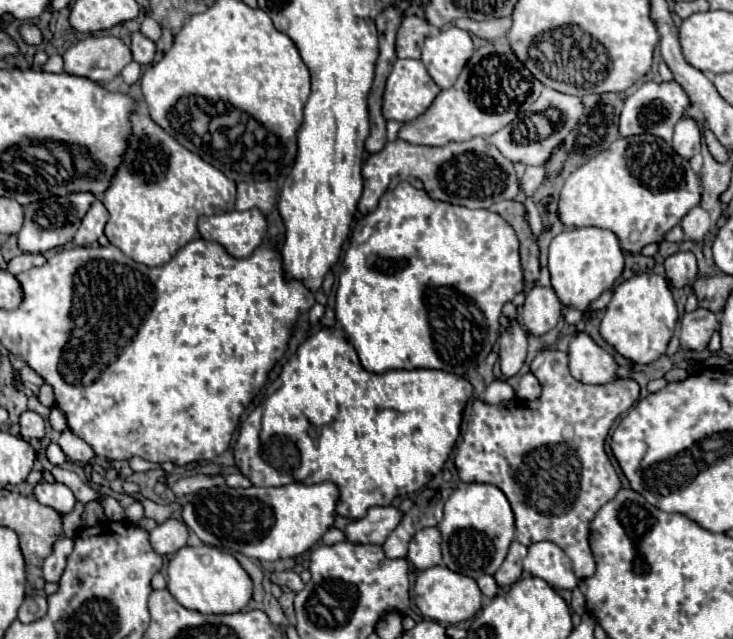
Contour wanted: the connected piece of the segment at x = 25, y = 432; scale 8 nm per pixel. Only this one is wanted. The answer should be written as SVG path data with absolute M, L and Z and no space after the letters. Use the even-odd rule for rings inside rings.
M23 412L21 414L21 436L25 440L31 440L31 438L37 438L37 440L43 440L45 438L45 422L39 414L35 412Z

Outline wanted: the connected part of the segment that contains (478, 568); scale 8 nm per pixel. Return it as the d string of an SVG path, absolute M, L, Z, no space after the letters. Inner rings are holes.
M463 484L457 488L449 500L445 502L445 514L439 524L441 530L441 552L443 552L443 562L449 570L459 572L469 578L479 578L483 574L495 574L497 568L503 564L509 544L515 538L515 516L513 510L505 498L505 494L493 486L493 484Z

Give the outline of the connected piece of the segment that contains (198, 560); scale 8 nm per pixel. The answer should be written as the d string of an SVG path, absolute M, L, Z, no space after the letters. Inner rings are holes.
M183 546L173 554L167 566L167 590L185 608L201 614L231 614L239 612L251 600L251 578L241 564L227 552L213 546Z

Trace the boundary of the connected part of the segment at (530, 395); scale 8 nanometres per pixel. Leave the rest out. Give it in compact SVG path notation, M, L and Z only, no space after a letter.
M527 372L527 374L521 376L517 396L523 398L523 400L537 400L541 396L541 386L539 386L537 378L531 372Z

